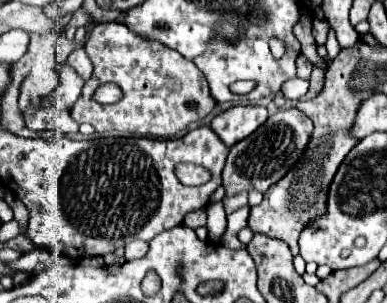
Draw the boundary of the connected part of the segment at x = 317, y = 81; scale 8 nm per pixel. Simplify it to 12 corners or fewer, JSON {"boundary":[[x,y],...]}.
{"boundary":[[313,67],[311,87],[303,101],[315,99],[323,89],[325,71]]}

